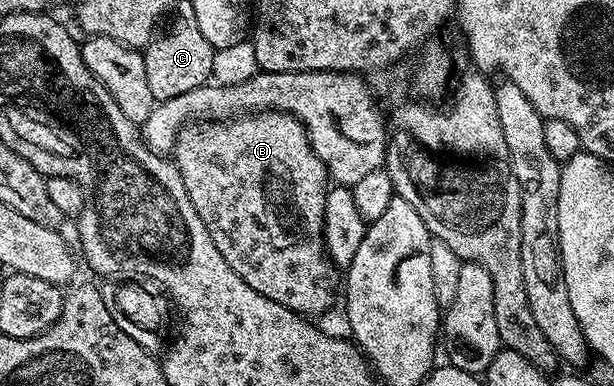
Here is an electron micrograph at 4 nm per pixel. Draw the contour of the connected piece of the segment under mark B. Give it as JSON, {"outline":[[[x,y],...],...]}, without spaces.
{"outline":[[[253,112],[235,117],[230,120],[217,120],[215,122],[192,122],[180,129],[176,136],[176,144],[171,150],[174,163],[180,177],[182,186],[186,186],[186,194],[190,194],[190,202],[194,202],[194,210],[198,210],[198,218],[202,218],[202,226],[210,230],[210,238],[214,238],[214,246],[218,246],[218,254],[226,258],[230,270],[246,282],[258,294],[278,302],[282,306],[289,308],[291,312],[299,312],[305,318],[317,318],[332,304],[332,299],[336,296],[336,275],[337,269],[331,260],[324,246],[324,211],[326,210],[326,198],[330,187],[330,177],[328,171],[324,169],[324,164],[316,157],[314,150],[308,141],[308,132],[304,129],[304,123],[289,112]]]}

